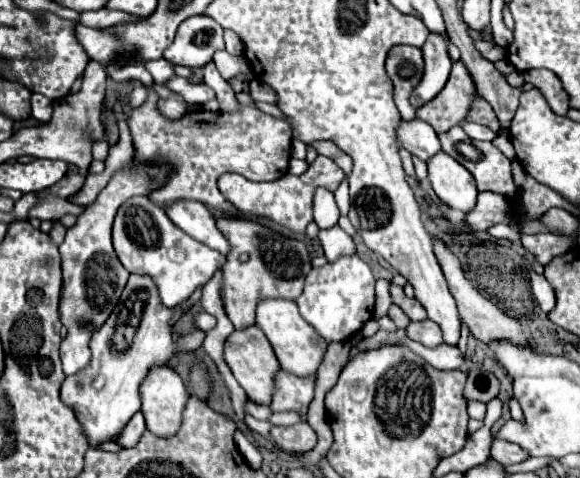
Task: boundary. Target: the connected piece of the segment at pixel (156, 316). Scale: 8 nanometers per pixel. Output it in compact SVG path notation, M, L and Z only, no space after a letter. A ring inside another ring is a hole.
M131 273L129 281L123 289L121 301L115 309L115 313L107 319L107 323L93 335L91 339L91 351L93 359L87 369L81 369L79 373L67 377L61 385L61 401L73 409L83 435L89 441L91 449L97 449L103 443L117 441L129 419L139 411L141 407L141 395L139 387L147 373L157 365L167 365L169 359L175 355L177 347L177 333L175 325L171 323L177 307L165 307L159 299L159 291L155 281L149 275L137 275ZM131 295L139 295L145 303L141 323L137 327L137 333L133 337L133 343L127 349L115 349L113 345L113 333L117 325L117 315L123 303Z

